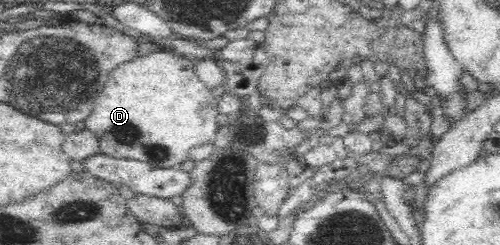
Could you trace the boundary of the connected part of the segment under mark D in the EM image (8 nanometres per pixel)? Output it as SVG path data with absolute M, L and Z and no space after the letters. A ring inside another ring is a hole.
M167 50L167 52L151 52L151 54L141 53L137 58L133 58L131 62L125 62L125 64L121 64L119 68L115 68L115 70L111 72L111 76L109 76L105 88L101 90L95 100L92 114L84 122L85 125L87 125L86 129L98 137L102 154L107 154L114 158L145 162L150 167L176 168L190 158L190 151L192 149L208 144L214 139L214 134L218 128L217 116L219 110L217 109L215 98L211 95L211 91L212 90L197 77L194 60L191 57L176 53L173 50Z

